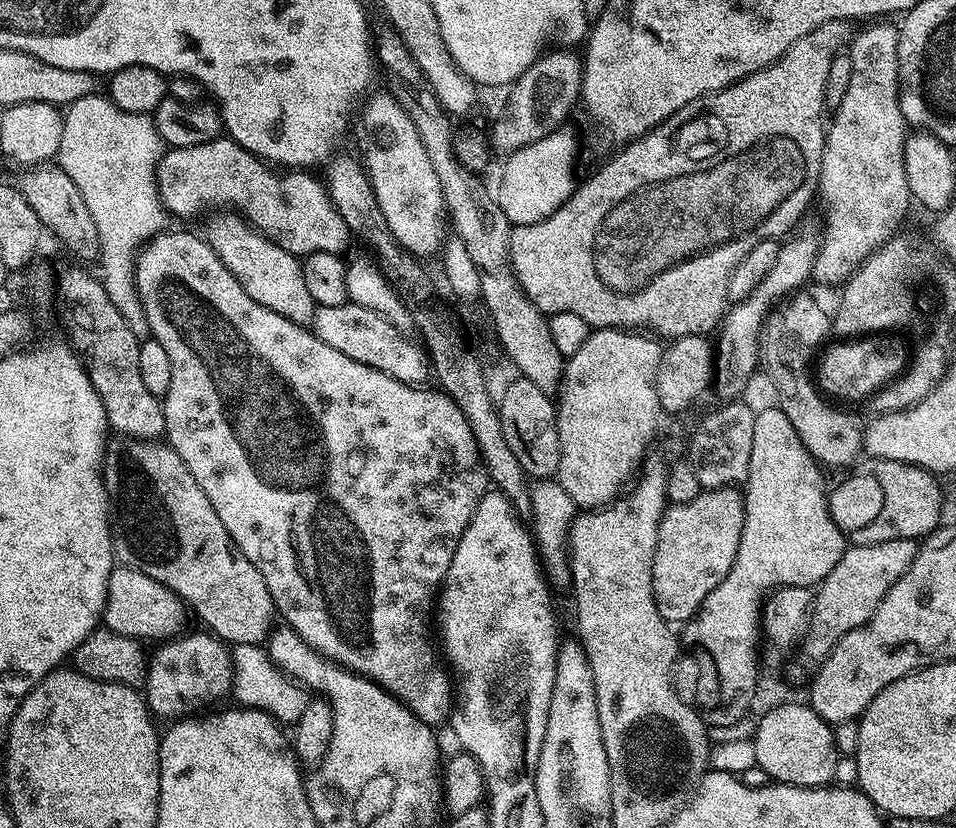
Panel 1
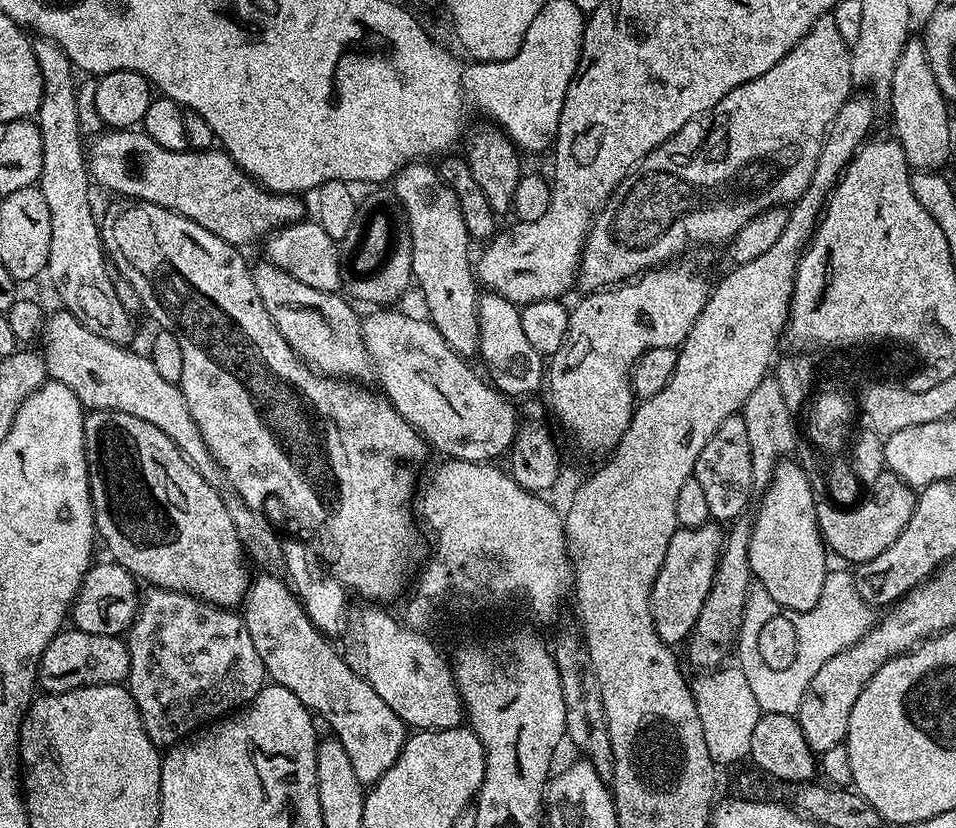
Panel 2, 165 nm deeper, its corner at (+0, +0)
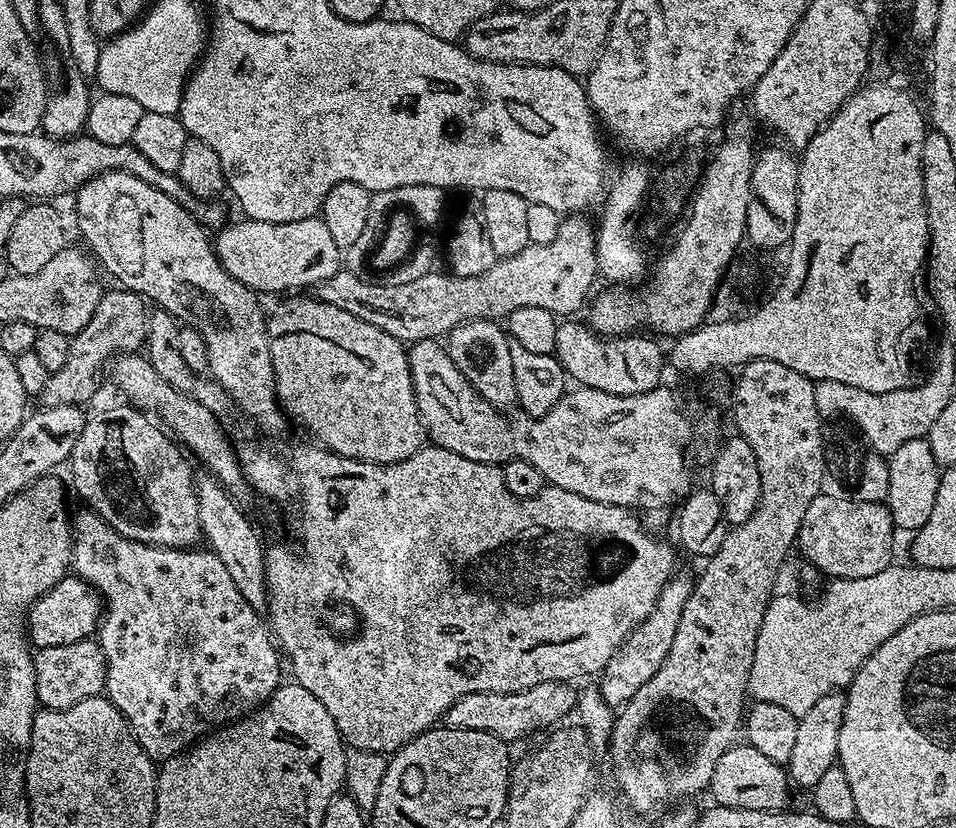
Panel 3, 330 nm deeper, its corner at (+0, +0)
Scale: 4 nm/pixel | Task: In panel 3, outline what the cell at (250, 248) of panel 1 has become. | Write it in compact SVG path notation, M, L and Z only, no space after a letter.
M292 294L281 300L284 301L267 317L268 345L272 359L272 372L276 375L276 397L287 415L291 419L293 416L298 423L305 424L317 436L313 437L329 452L337 452L340 456L351 460L365 460L371 464L393 464L410 458L418 449L425 447L426 433L416 405L414 382L410 374L405 345L390 334L386 334L386 330L378 330L378 326L370 326L370 322L362 322L362 318L354 314L346 314L346 310L338 310L338 306L330 306L325 300L317 300L308 294Z

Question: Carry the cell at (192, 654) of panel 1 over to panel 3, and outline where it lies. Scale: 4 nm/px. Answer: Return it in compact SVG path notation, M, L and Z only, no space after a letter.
M91 510L83 511L77 516L75 513L74 516L74 539L70 568L81 580L85 580L100 593L100 599L106 605L98 629L98 643L106 658L104 692L108 701L128 720L128 726L135 734L144 753L154 762L169 760L170 757L177 756L179 752L209 735L213 730L222 728L225 724L231 724L234 720L243 720L245 716L264 705L282 683L282 677L280 677L282 656L262 619L261 613L254 606L250 606L250 602L246 602L246 598L242 598L238 586L234 586L234 578L230 578L226 566L222 566L222 558L218 558L213 552L205 550L203 547L200 549L200 546L163 548L157 544L143 544L137 540L131 540L115 532L98 513Z

